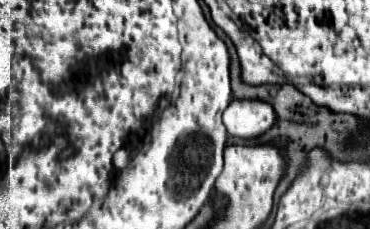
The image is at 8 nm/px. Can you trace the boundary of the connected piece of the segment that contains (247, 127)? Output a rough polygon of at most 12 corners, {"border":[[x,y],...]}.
{"border":[[231,100],[223,124],[231,136],[257,138],[273,126],[273,106]]}

